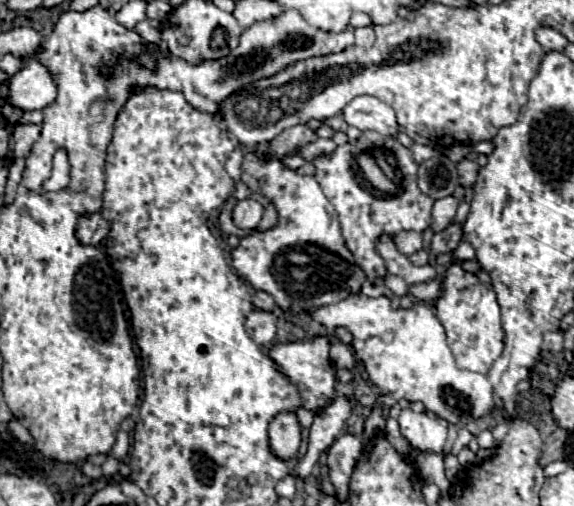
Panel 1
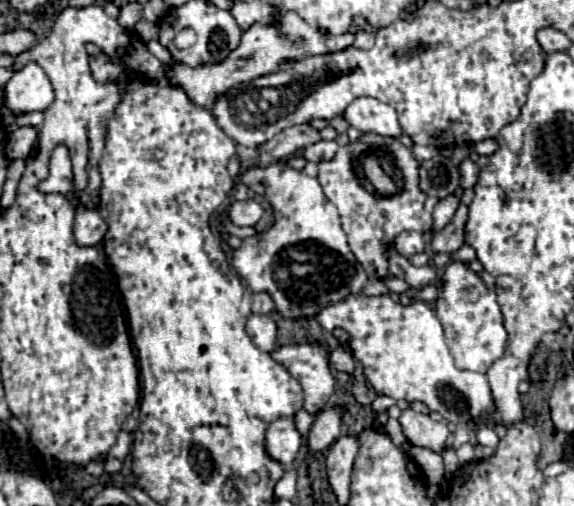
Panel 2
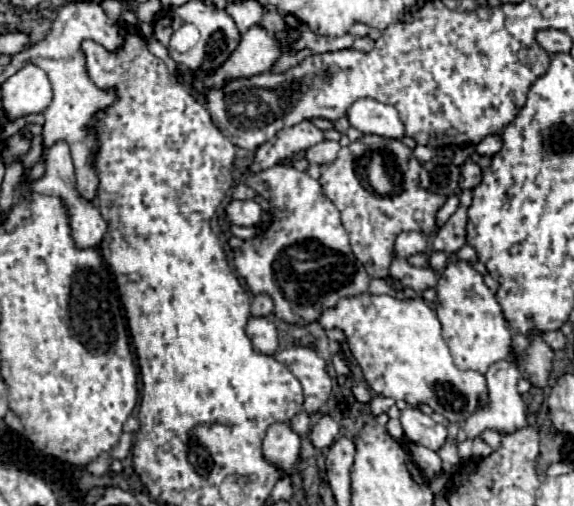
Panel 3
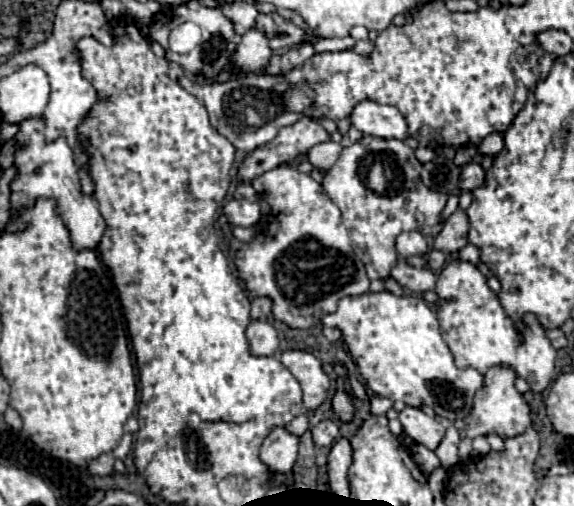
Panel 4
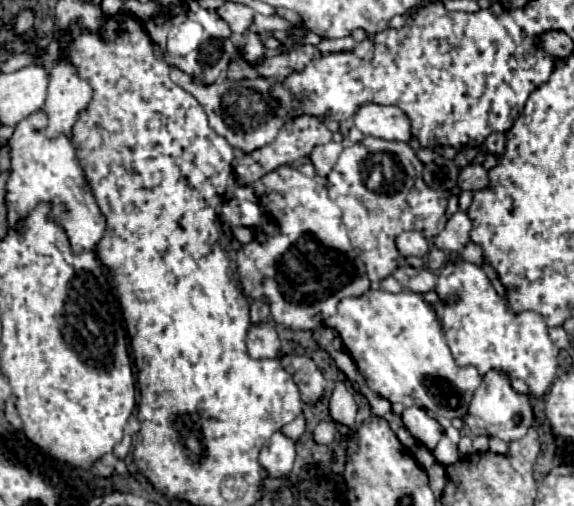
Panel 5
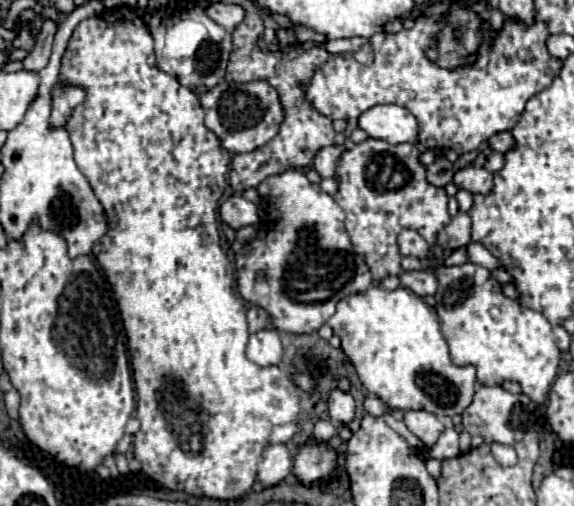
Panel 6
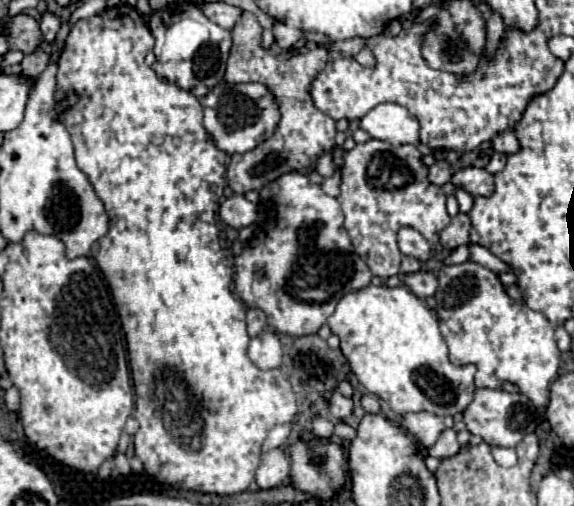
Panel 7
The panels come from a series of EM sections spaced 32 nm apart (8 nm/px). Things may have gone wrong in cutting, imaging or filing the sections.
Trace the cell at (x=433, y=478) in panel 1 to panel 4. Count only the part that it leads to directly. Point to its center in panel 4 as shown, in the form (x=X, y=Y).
(x=426, y=459)

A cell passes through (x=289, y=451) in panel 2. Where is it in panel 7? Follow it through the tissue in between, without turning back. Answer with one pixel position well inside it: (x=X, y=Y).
(x=274, y=469)

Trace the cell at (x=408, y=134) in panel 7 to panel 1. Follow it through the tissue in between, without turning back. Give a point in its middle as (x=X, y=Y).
(x=368, y=114)

